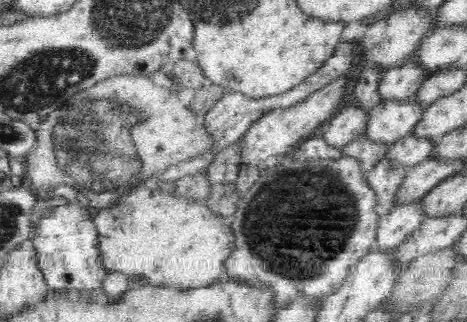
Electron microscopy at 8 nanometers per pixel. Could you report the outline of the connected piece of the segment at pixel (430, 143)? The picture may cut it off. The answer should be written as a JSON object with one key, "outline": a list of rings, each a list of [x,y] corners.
{"outline":[[[412,132],[389,145],[386,157],[396,160],[408,168],[436,155],[436,140],[418,137]]]}

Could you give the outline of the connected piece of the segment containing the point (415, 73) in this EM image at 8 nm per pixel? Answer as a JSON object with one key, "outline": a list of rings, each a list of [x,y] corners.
{"outline":[[[407,60],[404,64],[382,73],[378,88],[380,97],[382,100],[414,97],[433,73],[428,67],[424,67],[422,61]]]}

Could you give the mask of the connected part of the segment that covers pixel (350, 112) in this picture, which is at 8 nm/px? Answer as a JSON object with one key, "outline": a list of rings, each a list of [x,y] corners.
{"outline":[[[350,103],[345,105],[339,113],[321,129],[328,143],[343,147],[351,140],[358,138],[366,133],[368,128],[369,110],[366,107],[360,107]]]}

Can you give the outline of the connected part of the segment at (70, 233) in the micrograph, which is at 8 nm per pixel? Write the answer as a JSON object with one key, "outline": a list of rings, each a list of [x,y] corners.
{"outline":[[[40,212],[35,221],[31,240],[37,251],[38,267],[43,272],[50,289],[90,290],[115,285],[104,265],[98,238],[98,230],[93,220],[66,224],[66,220],[58,216],[48,218],[46,214]]]}

